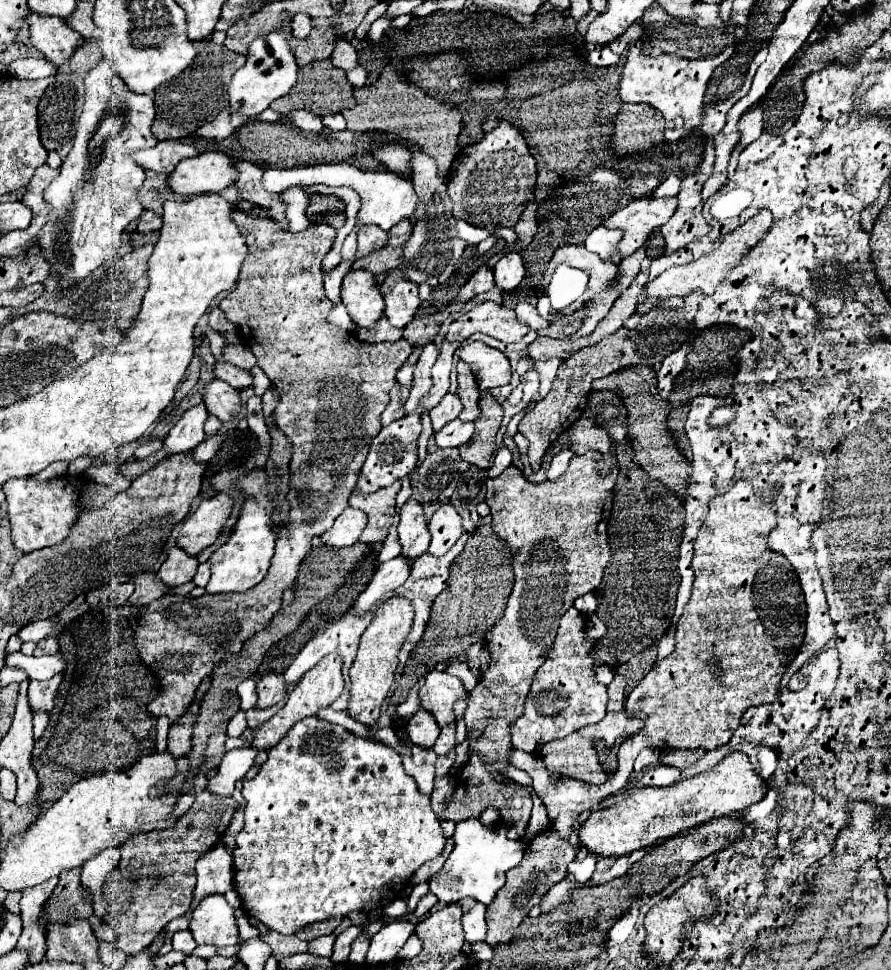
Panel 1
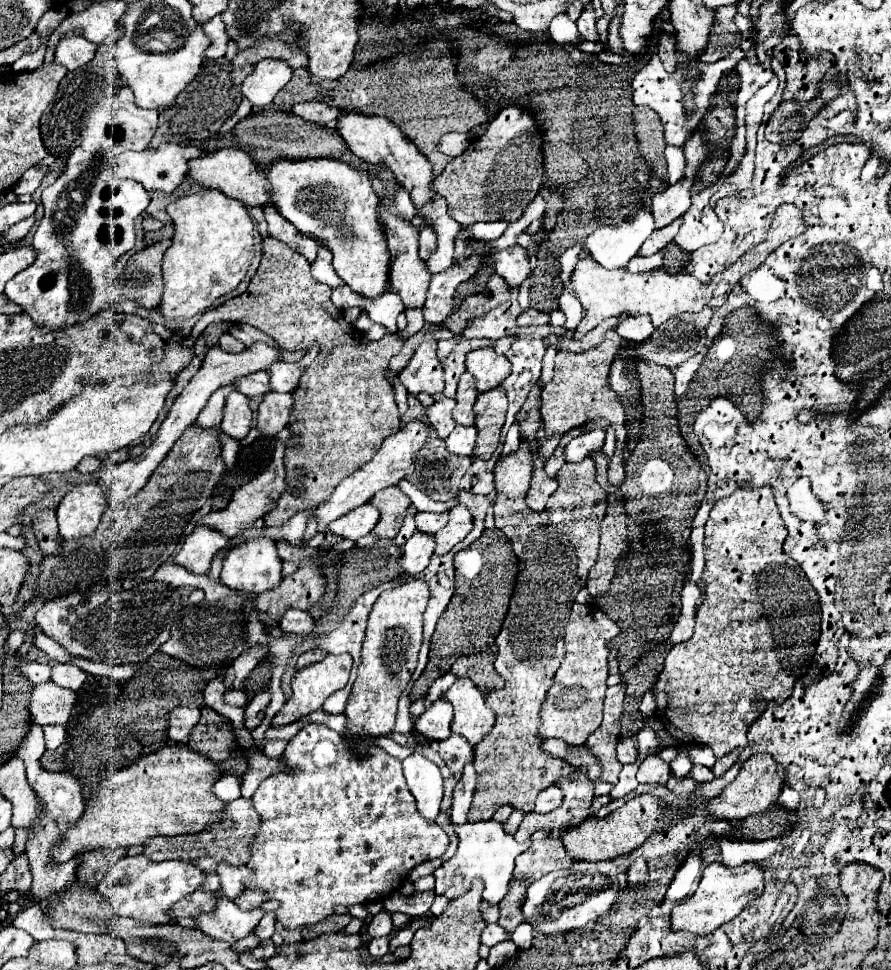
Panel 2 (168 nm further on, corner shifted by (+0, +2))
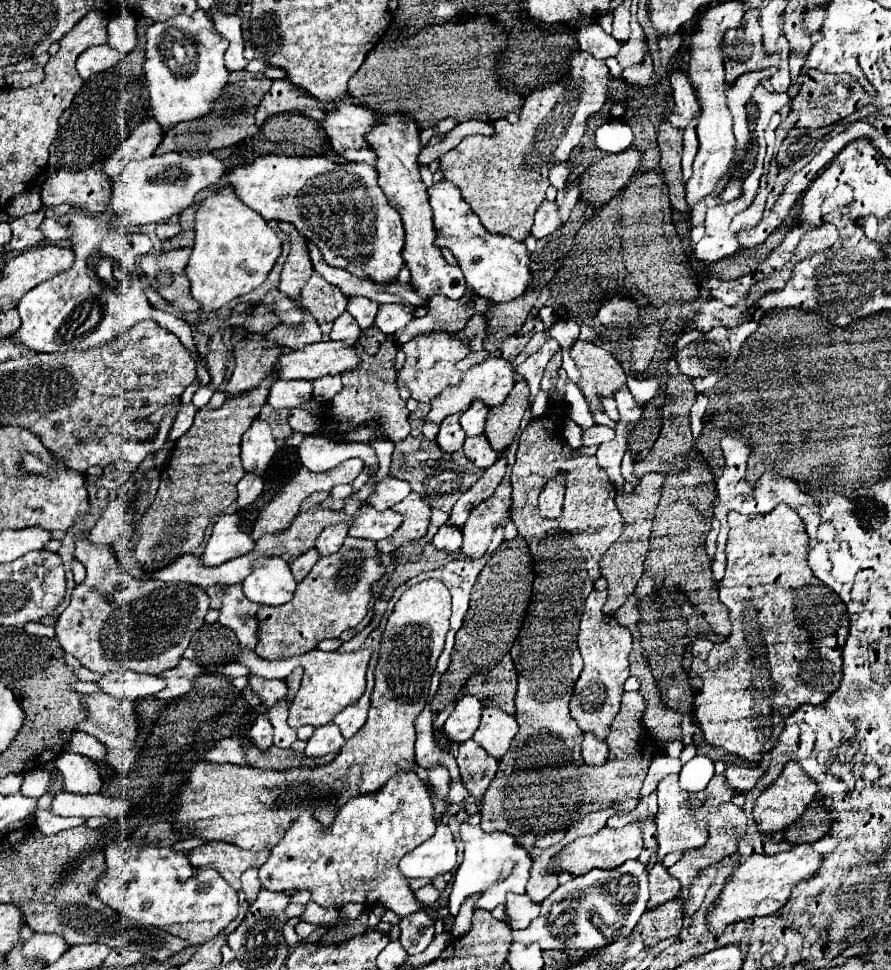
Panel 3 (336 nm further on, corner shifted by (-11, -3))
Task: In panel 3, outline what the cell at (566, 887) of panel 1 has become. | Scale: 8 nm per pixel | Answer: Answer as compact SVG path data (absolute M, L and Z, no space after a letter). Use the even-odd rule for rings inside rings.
M627 861L621 867L615 867L611 871L603 869L591 869L591 873L585 873L583 877L573 877L565 885L559 885L545 901L543 901L543 913L531 921L527 929L513 931L513 941L517 943L543 943L543 949L595 949L605 947L613 943L619 937L625 937L633 931L639 917L645 913L649 901L649 887L647 887L647 869L639 861Z

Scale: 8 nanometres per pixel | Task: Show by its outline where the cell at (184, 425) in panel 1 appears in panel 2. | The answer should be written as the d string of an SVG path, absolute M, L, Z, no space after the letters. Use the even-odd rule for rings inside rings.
M228 384L228 386L218 388L218 390L210 396L206 408L200 412L196 424L202 426L202 428L218 426L218 424L222 422L222 410L224 410L224 406L226 406L226 396L228 396L232 390L236 390L236 384Z

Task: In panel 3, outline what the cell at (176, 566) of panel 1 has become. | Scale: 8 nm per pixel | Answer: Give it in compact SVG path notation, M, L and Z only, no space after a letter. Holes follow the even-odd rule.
M223 515L213 525L211 537L201 555L203 565L215 567L253 549L253 541L239 529L239 515Z

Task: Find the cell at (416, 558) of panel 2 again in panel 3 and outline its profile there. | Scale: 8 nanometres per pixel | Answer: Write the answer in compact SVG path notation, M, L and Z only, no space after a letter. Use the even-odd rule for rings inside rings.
M443 525L443 527L435 533L435 537L433 537L431 543L433 543L435 549L439 549L439 551L455 553L455 551L461 549L461 531L459 531L457 527Z

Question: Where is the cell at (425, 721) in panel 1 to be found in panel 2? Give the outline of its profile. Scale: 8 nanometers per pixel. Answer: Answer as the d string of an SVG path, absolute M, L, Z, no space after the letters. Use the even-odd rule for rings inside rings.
M440 698L416 720L416 730L430 740L444 740L452 734L450 730L452 718L454 718L452 704Z

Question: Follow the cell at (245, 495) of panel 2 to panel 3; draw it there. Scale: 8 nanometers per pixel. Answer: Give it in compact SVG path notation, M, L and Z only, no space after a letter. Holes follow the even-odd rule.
M347 459L343 463L339 463L337 467L329 469L329 471L321 471L321 473L315 473L315 471L309 471L305 467L299 467L297 475L293 475L285 485L283 489L277 491L275 499L271 499L267 505L263 505L259 509L259 515L253 523L253 529L249 533L249 537L253 541L257 541L259 537L263 537L265 533L277 533L277 531L283 531L285 527L291 525L291 521L295 519L295 515L299 513L299 505L303 503L303 499L307 499L311 493L317 493L317 491L329 491L331 487L335 485L341 485L341 483L351 483L363 469L363 461L361 459Z

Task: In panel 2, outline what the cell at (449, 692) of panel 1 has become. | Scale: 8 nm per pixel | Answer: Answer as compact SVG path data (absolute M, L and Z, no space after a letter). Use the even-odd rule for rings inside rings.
M458 678L444 698L454 706L452 732L464 736L474 746L490 734L496 724L496 714L486 706L480 690L470 680Z

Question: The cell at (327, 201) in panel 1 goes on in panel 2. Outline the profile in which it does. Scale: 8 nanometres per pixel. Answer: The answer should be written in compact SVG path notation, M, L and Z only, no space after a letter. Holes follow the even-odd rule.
M226 148L192 160L190 178L204 188L222 190L226 196L246 206L274 206L298 232L310 236L320 246L330 246L336 274L354 292L366 298L378 298L386 292L390 252L382 226L378 224L378 196L370 184L368 172L360 172L346 162L330 158L278 158L262 168L248 152Z

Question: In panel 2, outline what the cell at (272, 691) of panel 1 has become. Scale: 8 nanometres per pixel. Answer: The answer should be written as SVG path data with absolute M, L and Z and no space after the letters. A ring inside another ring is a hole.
M260 692L256 694L244 708L244 728L248 730L254 730L262 720L264 720L264 712L266 712L266 706L268 706L268 692Z

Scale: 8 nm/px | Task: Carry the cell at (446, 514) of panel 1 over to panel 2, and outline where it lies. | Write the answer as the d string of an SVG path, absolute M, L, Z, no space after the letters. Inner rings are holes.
M458 504L450 510L450 520L448 524L436 532L436 554L446 554L450 552L458 542L462 542L470 530L472 530L472 524L474 524L474 518L472 514L468 512L466 506Z

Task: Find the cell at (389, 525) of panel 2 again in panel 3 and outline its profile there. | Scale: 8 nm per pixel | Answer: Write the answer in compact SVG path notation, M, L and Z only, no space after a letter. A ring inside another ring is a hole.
M409 493L401 503L395 503L391 507L393 511L403 515L403 523L399 525L397 533L377 541L377 551L381 553L391 553L397 547L401 547L405 541L415 541L427 533L429 525L429 505L419 497L419 493Z

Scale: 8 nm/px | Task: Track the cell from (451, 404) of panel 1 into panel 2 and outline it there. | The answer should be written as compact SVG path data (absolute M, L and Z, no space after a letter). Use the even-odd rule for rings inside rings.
M444 398L444 400L436 402L436 404L426 412L428 422L434 426L436 436L442 438L442 440L456 428L456 422L452 420L452 408L454 408L454 404L456 404L454 400Z

